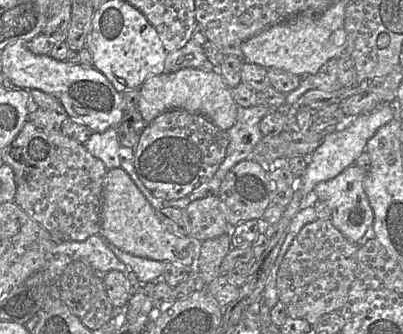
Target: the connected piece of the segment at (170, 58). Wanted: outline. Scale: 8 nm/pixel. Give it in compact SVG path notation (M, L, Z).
M192 38L182 48L167 52L164 71L175 72L188 67L210 72L218 70L206 57L202 45Z

